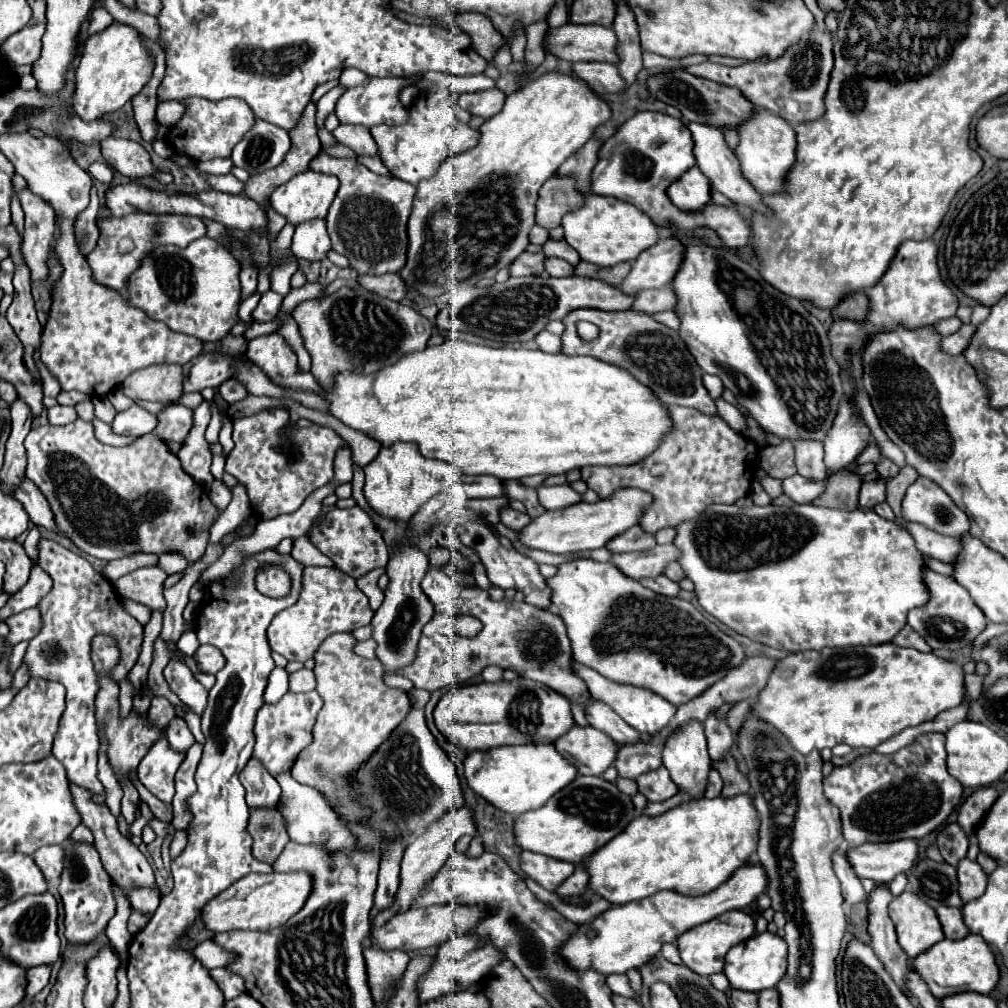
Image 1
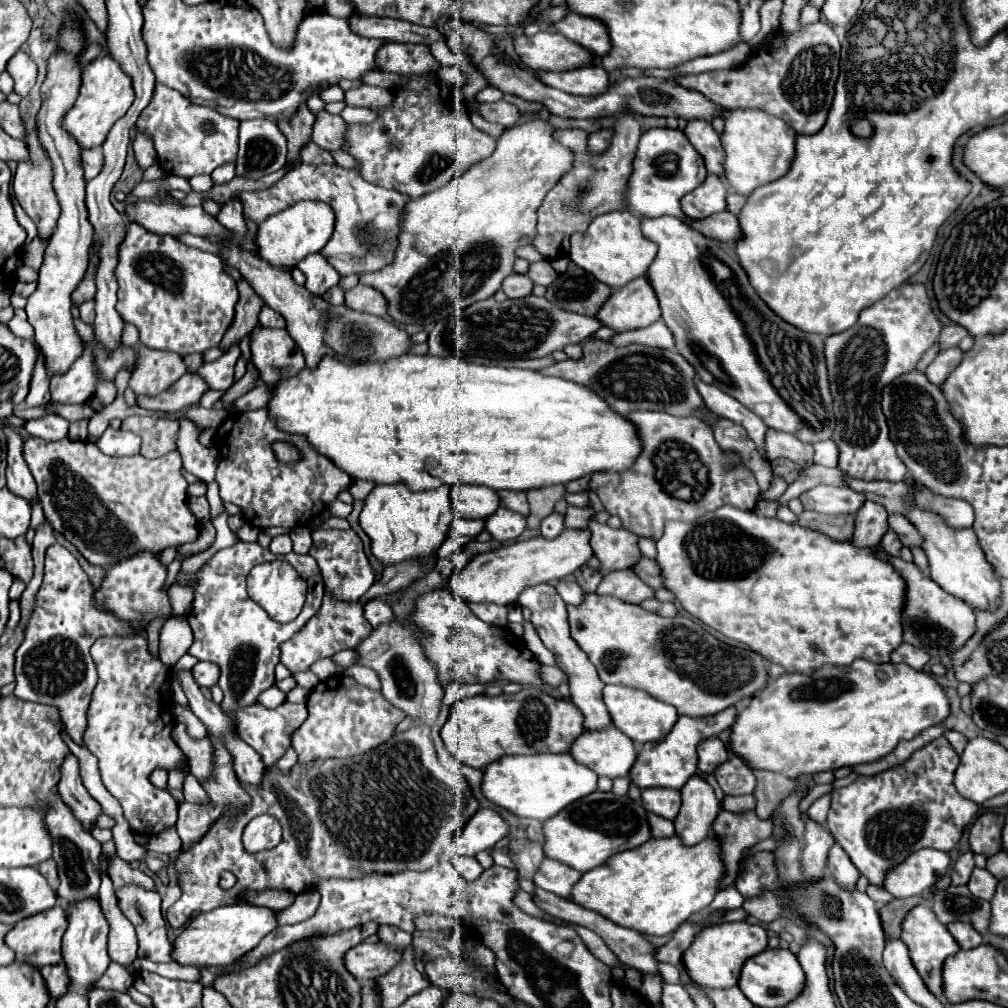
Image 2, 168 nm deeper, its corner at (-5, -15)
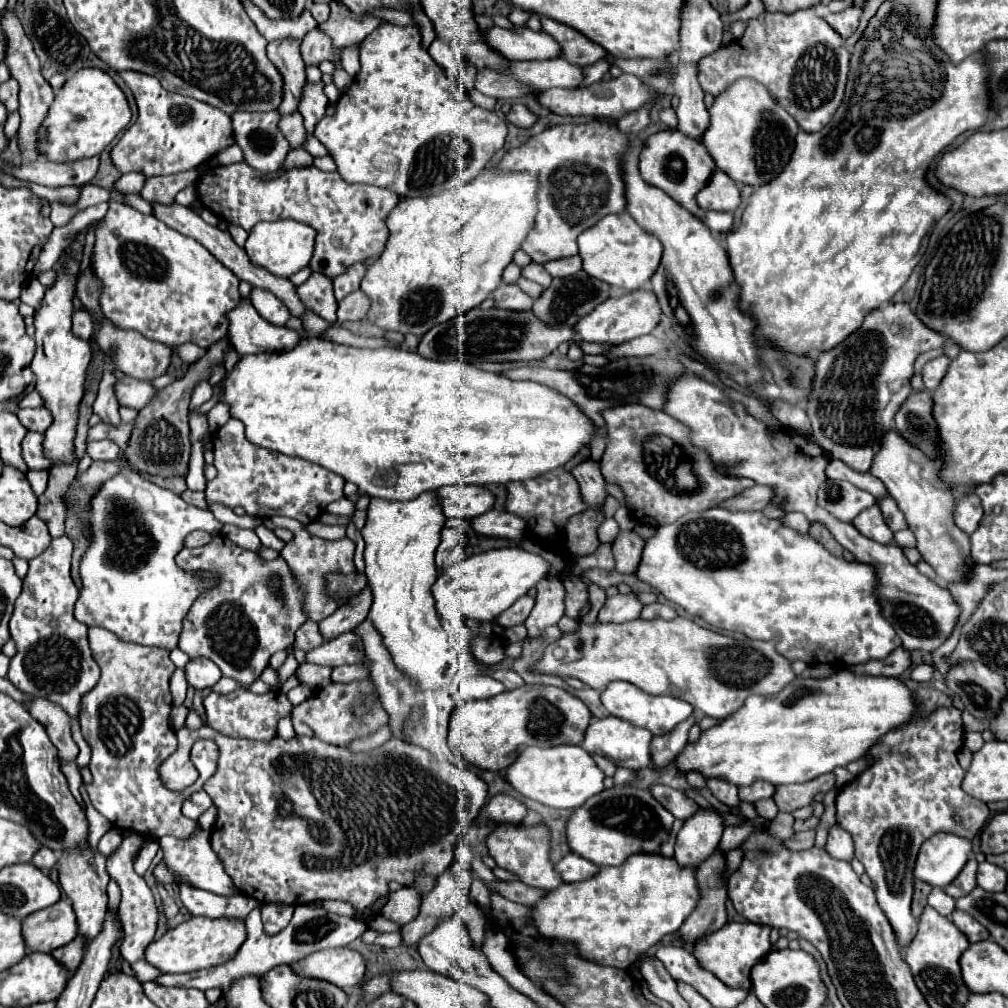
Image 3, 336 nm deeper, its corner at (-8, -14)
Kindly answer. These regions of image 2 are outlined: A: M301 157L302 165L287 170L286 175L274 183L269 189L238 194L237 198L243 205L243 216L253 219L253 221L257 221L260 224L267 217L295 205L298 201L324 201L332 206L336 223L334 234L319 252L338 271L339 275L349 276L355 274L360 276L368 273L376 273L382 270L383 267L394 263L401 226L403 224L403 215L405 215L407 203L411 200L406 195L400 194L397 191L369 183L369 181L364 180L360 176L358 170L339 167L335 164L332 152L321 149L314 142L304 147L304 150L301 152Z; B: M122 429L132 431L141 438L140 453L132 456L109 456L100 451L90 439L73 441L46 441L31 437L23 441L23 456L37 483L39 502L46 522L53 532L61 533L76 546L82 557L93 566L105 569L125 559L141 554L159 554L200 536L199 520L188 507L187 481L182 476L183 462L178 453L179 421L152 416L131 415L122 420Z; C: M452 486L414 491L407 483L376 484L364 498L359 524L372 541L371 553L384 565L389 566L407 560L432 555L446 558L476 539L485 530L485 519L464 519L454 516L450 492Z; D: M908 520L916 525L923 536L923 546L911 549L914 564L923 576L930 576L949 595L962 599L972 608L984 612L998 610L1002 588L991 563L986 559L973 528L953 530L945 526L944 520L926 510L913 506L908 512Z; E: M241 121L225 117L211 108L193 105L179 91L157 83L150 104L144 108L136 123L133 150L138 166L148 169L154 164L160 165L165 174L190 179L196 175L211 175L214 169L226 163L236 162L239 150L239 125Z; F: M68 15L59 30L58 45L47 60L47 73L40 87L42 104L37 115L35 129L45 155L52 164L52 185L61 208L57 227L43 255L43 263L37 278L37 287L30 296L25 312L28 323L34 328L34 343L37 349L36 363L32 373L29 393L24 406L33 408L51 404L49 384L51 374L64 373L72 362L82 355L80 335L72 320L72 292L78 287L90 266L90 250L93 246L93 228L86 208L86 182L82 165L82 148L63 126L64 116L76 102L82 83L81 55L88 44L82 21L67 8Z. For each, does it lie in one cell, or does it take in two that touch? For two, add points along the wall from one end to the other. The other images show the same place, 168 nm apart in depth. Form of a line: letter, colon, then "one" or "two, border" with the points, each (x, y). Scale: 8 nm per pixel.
A: two, border (302, 162), (309, 164), (334, 164)
B: two, border (176, 450), (165, 452), (155, 458), (148, 458), (138, 454)
C: two, border (454, 516), (445, 536), (435, 555)
D: two, border (921, 547), (927, 558), (929, 575)
E: two, border (137, 130), (144, 131), (151, 139), (157, 163)
F: two, border (34, 339), (41, 350), (45, 359), (45, 367), (50, 374)

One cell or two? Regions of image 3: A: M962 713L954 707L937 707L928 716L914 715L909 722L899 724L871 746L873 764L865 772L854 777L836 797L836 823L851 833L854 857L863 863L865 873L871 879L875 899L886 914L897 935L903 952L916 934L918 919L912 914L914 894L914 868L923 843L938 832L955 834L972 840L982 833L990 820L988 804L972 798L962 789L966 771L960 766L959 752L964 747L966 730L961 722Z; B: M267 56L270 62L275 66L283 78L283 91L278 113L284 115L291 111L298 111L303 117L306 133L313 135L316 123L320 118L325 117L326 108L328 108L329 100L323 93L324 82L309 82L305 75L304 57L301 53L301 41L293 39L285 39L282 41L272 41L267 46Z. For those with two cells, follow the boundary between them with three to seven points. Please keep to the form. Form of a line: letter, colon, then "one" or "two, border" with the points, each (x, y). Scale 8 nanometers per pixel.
A: one
B: two, border (307, 81), (301, 88), (297, 104), (298, 110)

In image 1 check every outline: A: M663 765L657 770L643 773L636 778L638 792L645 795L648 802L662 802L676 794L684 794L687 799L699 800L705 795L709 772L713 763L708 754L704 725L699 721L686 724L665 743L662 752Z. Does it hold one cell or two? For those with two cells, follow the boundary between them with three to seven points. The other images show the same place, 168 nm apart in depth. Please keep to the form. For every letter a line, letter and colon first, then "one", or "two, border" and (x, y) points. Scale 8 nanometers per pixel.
A: two, border (664, 766), (670, 779), (678, 792)

